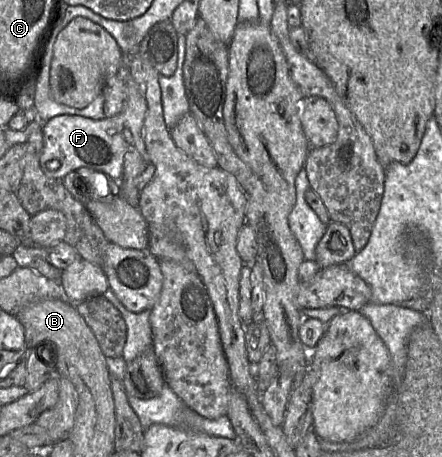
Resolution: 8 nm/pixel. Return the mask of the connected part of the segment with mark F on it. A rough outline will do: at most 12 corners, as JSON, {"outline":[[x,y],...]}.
{"outline":[[125,55],[121,113],[101,120],[65,114],[42,125],[40,165],[62,179],[85,167],[120,185],[124,155],[137,150],[144,87]]}

